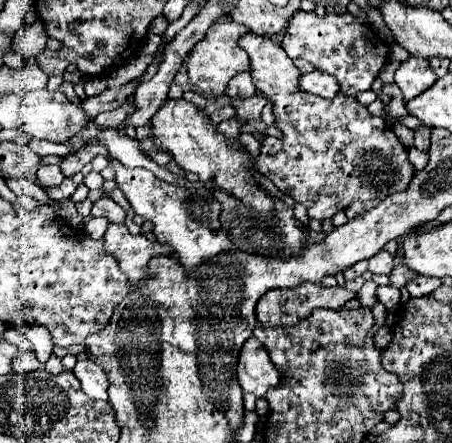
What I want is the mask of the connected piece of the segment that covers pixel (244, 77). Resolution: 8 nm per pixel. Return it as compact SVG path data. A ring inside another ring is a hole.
M242 71L230 79L230 85L226 87L228 97L250 97L256 93L254 81L252 81L252 71Z

